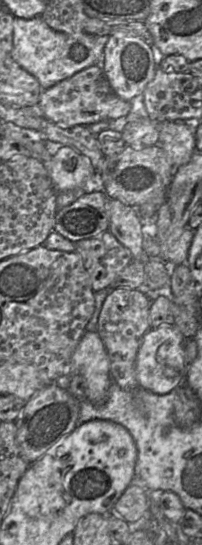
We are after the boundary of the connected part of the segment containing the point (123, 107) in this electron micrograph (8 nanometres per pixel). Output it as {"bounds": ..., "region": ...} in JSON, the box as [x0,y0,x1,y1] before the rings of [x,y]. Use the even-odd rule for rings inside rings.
{"bounds":[36,64,132,127],"region":[[[97,64],[43,90],[36,109],[46,120],[60,127],[73,127],[104,120],[121,122],[132,112],[132,103],[115,94],[101,65]]]}

